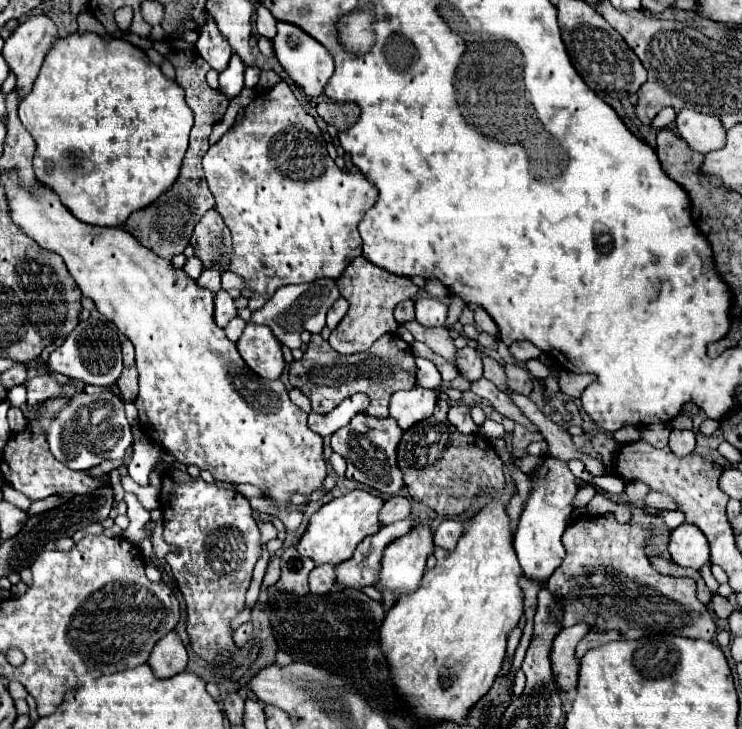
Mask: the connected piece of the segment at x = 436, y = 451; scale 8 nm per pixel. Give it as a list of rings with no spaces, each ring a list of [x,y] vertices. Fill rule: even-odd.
[[[439,400],[431,418],[403,432],[397,448],[397,464],[411,498],[423,502],[441,516],[455,516],[471,506],[473,496],[481,488],[503,488],[505,476],[503,460],[495,454],[491,444],[479,434],[459,432],[447,420],[447,408],[449,402]]]

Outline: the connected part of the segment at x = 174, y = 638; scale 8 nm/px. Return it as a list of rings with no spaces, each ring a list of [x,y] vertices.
[[[169,632],[167,636],[163,636],[163,640],[159,640],[159,644],[155,644],[147,664],[157,678],[169,678],[185,670],[187,650],[177,632]]]

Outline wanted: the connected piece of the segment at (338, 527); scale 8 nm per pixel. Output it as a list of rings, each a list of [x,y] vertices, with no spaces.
[[[351,490],[345,496],[333,498],[331,502],[323,504],[319,512],[315,512],[311,516],[311,522],[305,530],[305,534],[299,540],[299,554],[311,558],[317,566],[319,564],[341,564],[347,558],[353,556],[357,544],[365,538],[371,536],[375,532],[379,532],[381,528],[381,520],[379,520],[379,510],[383,506],[383,498],[373,496],[365,490]]]

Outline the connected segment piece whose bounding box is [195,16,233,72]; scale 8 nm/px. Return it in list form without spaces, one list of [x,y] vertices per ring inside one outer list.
[[[207,16],[207,24],[199,32],[199,40],[195,42],[195,48],[199,56],[217,72],[223,72],[233,56],[231,46],[227,44],[227,40],[223,40],[211,16]]]

